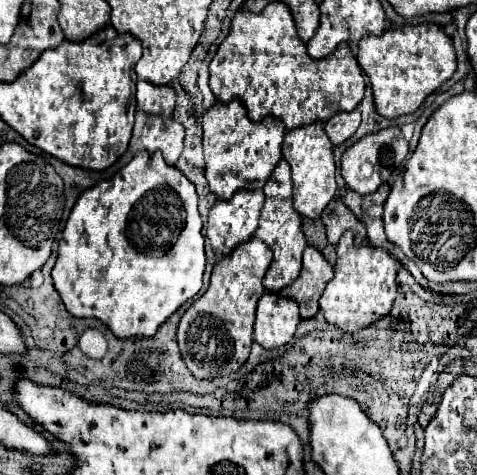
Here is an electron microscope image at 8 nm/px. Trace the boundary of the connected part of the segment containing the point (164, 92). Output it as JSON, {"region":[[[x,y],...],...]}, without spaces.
{"region":[[[138,81],[136,85],[136,101],[138,109],[144,111],[146,115],[158,115],[158,117],[172,117],[174,103],[176,103],[176,93],[172,87],[156,87],[150,85],[148,81]]]}

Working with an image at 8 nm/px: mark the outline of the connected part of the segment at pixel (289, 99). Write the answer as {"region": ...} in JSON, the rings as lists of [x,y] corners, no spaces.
{"region":[[[268,3],[262,13],[252,13],[240,9],[230,25],[228,37],[220,43],[214,59],[208,65],[210,71],[210,89],[220,101],[238,99],[248,111],[252,121],[260,121],[264,117],[276,117],[284,121],[286,129],[296,129],[314,121],[328,121],[332,115],[340,111],[354,111],[364,97],[364,77],[362,69],[350,49],[348,43],[338,45],[338,49],[326,59],[324,67],[318,67],[306,53],[306,45],[300,41],[296,33],[296,25],[288,5],[284,3]]]}

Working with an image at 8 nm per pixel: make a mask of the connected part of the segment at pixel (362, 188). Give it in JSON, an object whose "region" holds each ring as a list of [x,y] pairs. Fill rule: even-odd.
{"region":[[[386,127],[378,133],[372,133],[368,137],[362,137],[352,147],[348,147],[342,155],[342,177],[348,183],[348,187],[360,195],[374,193],[386,179],[392,175],[396,167],[402,165],[402,161],[408,155],[408,141],[404,139],[400,127]]]}

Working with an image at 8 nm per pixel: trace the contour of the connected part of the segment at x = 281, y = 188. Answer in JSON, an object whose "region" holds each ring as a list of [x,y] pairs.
{"region":[[[282,159],[264,185],[266,203],[262,207],[260,225],[256,229],[256,237],[262,239],[274,253],[274,261],[264,277],[264,289],[270,293],[278,293],[282,287],[290,285],[298,277],[302,267],[302,251],[306,247],[306,239],[302,233],[302,217],[292,207],[292,191],[294,191],[294,185],[290,177],[290,165],[286,163],[286,159]]]}

